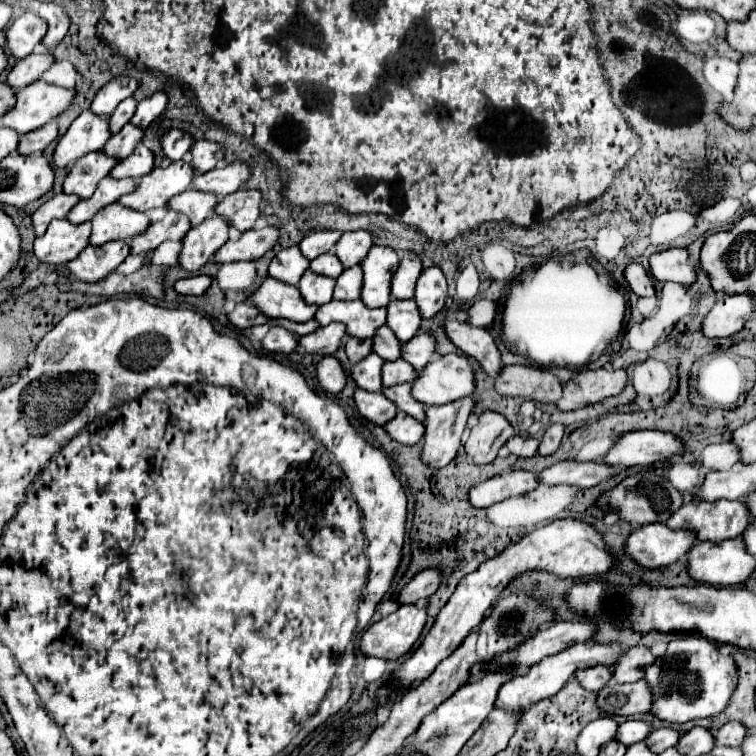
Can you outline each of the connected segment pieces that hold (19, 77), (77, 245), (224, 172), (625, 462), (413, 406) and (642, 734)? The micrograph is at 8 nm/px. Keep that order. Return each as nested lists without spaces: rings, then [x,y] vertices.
[[[32,53],[24,59],[20,59],[14,69],[8,73],[8,85],[12,85],[14,89],[20,89],[20,87],[26,87],[30,85],[32,81],[38,81],[42,77],[44,71],[50,69],[50,65],[54,63],[54,55],[50,53]]]
[[[58,219],[48,225],[48,231],[34,241],[34,255],[40,263],[60,265],[72,261],[90,243],[92,223],[74,225],[68,219]]]
[[[234,161],[220,165],[208,173],[198,173],[192,185],[200,191],[214,193],[222,199],[230,193],[240,191],[250,177],[252,177],[252,167],[246,161]]]
[[[634,431],[618,439],[618,443],[602,457],[608,465],[634,467],[652,465],[674,455],[682,455],[686,445],[680,437],[662,431]]]
[[[402,383],[402,385],[394,385],[394,387],[384,387],[382,393],[386,393],[386,397],[390,397],[400,411],[412,415],[418,421],[426,419],[426,405],[416,401],[412,397],[412,383]]]
[[[626,721],[618,727],[616,741],[622,741],[624,745],[634,745],[638,741],[644,741],[650,735],[652,727],[646,721]]]

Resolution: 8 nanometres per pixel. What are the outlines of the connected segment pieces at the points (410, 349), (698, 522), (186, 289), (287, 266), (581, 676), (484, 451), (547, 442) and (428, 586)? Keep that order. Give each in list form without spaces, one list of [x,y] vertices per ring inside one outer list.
[[[420,333],[402,345],[402,359],[408,361],[416,371],[422,371],[432,355],[436,353],[436,339],[430,333]]]
[[[696,501],[686,503],[668,519],[672,529],[696,529],[700,541],[724,541],[738,537],[752,521],[752,513],[742,501]]]
[[[194,275],[194,277],[188,277],[188,279],[176,281],[174,287],[182,295],[204,295],[208,291],[210,283],[212,283],[210,275]]]
[[[298,247],[282,249],[270,263],[270,277],[288,285],[298,285],[304,271],[310,269],[310,261]]]
[[[596,665],[594,669],[584,669],[578,673],[578,683],[590,691],[600,691],[610,679],[612,679],[612,669],[604,665]]]
[[[486,411],[480,415],[476,427],[472,427],[468,441],[464,443],[466,453],[472,457],[474,463],[484,465],[492,463],[500,451],[500,447],[514,435],[512,425],[506,421],[504,415]]]
[[[550,425],[548,431],[542,437],[542,443],[540,443],[538,453],[540,455],[552,455],[558,449],[562,437],[564,437],[564,427],[562,425]]]
[[[430,567],[420,571],[398,595],[398,601],[402,605],[406,603],[416,603],[420,599],[428,599],[432,593],[436,593],[436,589],[440,587],[440,579],[442,579],[442,571],[438,567]]]

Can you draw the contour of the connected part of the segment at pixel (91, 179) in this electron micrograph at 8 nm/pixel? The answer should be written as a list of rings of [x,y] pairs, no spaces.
[[[94,151],[86,157],[80,157],[78,163],[72,165],[72,171],[64,181],[64,193],[76,193],[78,197],[88,199],[94,193],[98,181],[104,179],[110,169],[116,167],[116,163],[116,157],[110,157],[102,151]]]

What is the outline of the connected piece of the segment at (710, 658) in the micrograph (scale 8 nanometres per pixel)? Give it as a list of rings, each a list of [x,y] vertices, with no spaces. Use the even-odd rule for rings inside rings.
[[[686,635],[670,641],[670,649],[654,665],[646,667],[646,681],[654,689],[654,715],[670,723],[714,717],[722,713],[738,687],[738,669],[732,655],[722,655],[706,637]]]

